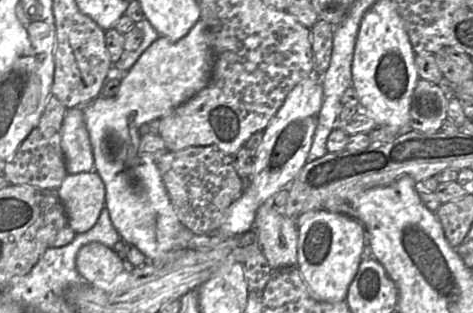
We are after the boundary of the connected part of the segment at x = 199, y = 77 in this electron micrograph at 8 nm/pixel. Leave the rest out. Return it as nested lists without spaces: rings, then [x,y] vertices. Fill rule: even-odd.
[[[199,19],[188,34],[177,41],[159,36],[121,80],[119,92],[115,97],[107,98],[100,95],[83,106],[84,120],[93,149],[94,171],[99,174],[105,185],[105,207],[109,211],[112,224],[121,239],[135,245],[148,261],[157,261],[174,249],[186,249],[176,246],[176,238],[185,227],[174,211],[157,162],[142,151],[141,127],[166,116],[207,86],[211,79],[213,62],[214,56],[207,28]]]

